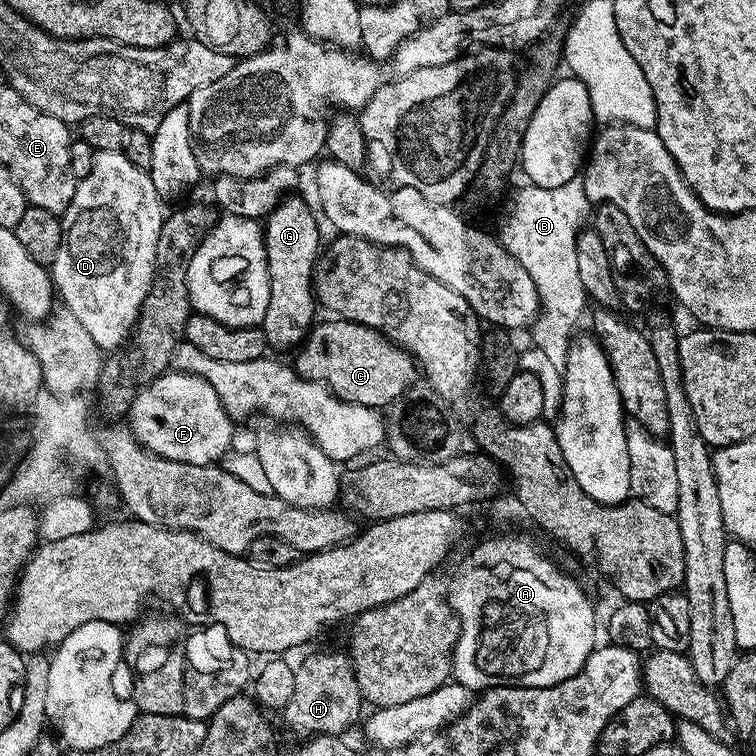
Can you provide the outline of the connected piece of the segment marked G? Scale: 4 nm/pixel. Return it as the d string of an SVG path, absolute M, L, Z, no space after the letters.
M299 194L289 195L263 221L264 249L268 259L270 302L266 306L263 329L269 349L303 345L317 319L318 301L314 291L316 262L322 251L317 213Z

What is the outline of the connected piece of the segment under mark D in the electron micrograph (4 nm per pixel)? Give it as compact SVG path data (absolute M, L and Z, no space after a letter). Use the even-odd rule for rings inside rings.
M97 152L90 174L78 181L74 198L62 214L61 248L50 265L52 283L59 299L61 296L68 307L67 315L82 322L102 350L120 350L129 343L142 302L156 274L158 234L164 225L165 215L165 205L158 190L154 190L151 175L145 169L134 166L134 162L130 162L123 152Z

